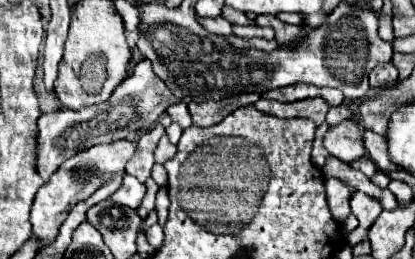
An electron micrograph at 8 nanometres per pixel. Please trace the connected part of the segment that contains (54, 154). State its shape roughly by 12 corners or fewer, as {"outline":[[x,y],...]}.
{"outline":[[148,60],[114,94],[38,120],[38,172],[150,128],[168,88]]}

